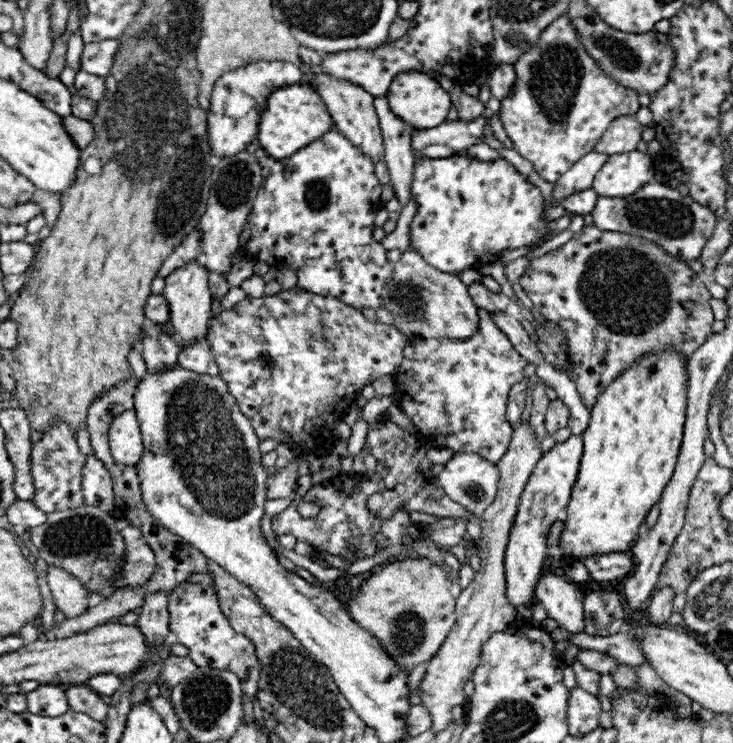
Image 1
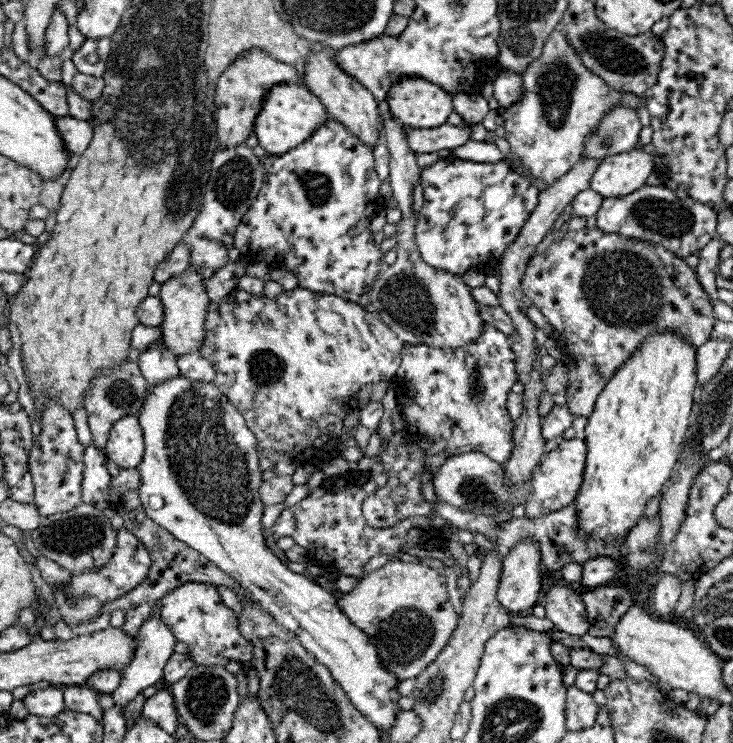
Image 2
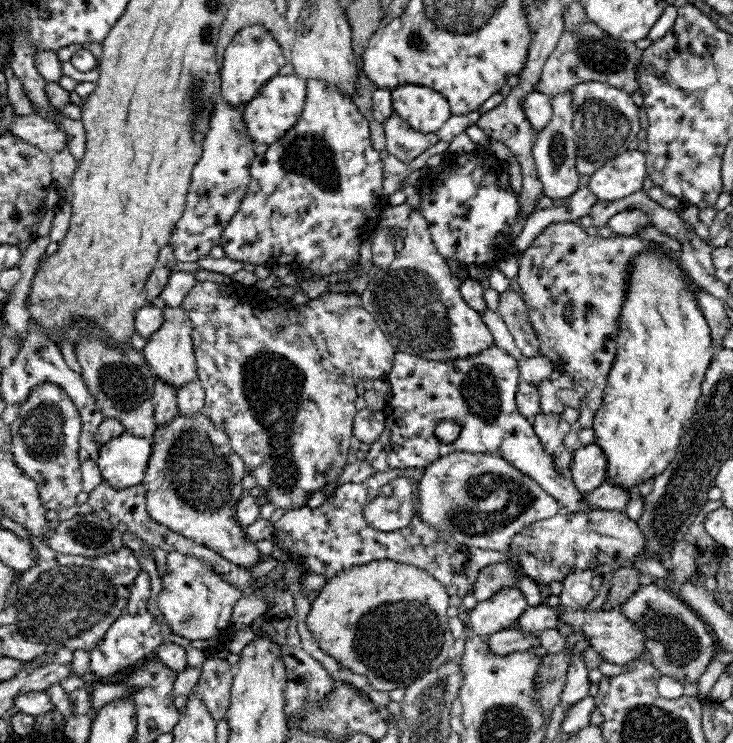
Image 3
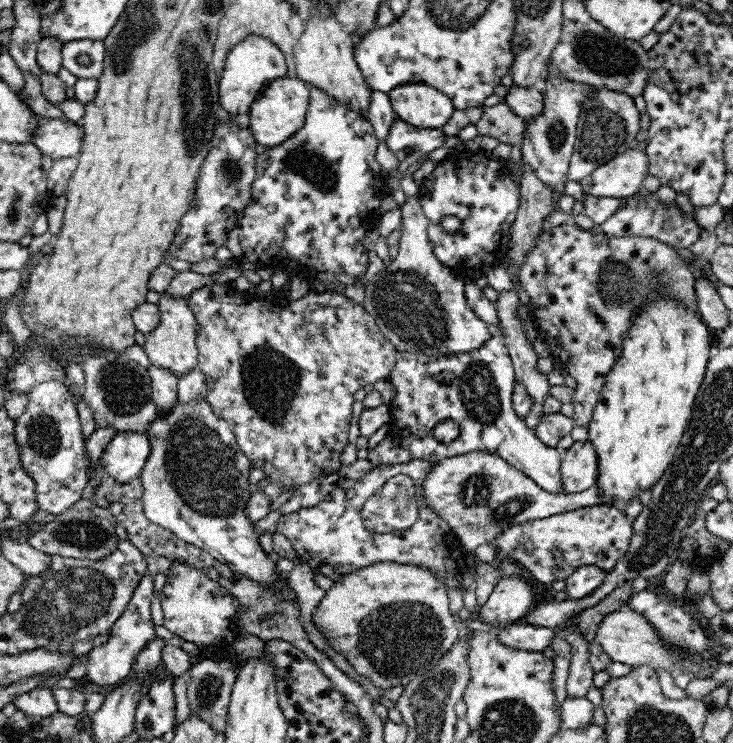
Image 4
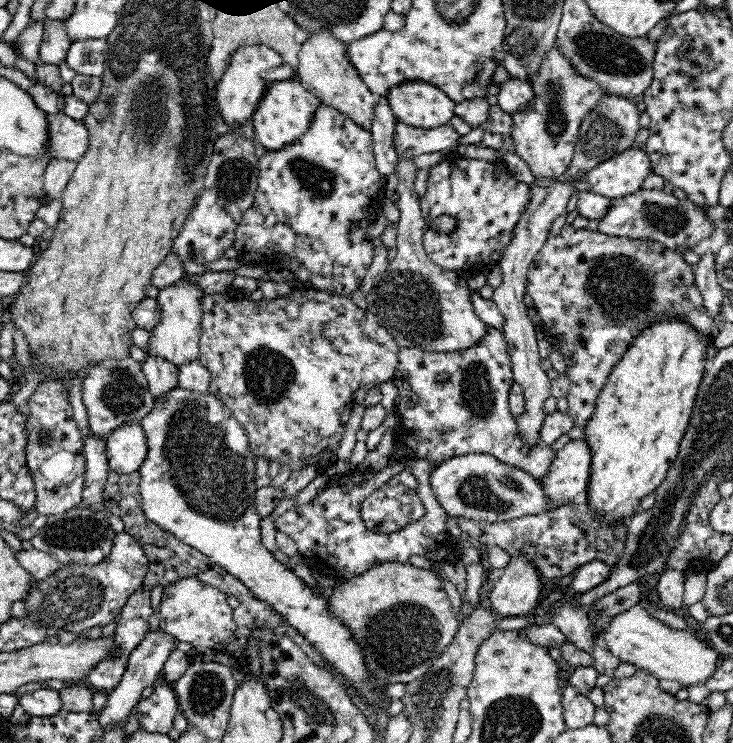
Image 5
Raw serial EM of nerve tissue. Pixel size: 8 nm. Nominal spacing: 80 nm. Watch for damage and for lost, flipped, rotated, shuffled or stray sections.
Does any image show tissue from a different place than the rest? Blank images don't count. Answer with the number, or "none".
none

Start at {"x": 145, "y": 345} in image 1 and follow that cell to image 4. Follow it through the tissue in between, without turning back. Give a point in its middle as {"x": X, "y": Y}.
{"x": 166, "y": 385}

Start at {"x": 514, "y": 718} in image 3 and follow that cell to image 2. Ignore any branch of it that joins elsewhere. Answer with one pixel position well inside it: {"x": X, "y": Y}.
{"x": 518, "y": 711}

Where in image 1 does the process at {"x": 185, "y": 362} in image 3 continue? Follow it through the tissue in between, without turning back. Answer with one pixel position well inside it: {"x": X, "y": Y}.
{"x": 192, "y": 308}

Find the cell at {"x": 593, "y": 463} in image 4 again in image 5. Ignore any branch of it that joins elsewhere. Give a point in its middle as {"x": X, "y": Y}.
{"x": 567, "y": 478}

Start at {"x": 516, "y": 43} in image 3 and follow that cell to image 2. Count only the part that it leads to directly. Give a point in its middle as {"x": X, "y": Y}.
{"x": 452, "y": 38}

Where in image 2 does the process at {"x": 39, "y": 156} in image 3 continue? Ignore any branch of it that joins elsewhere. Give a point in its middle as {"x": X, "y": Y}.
{"x": 15, "y": 189}

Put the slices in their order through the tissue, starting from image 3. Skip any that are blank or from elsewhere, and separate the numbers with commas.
3, 4, 5, 2, 1

